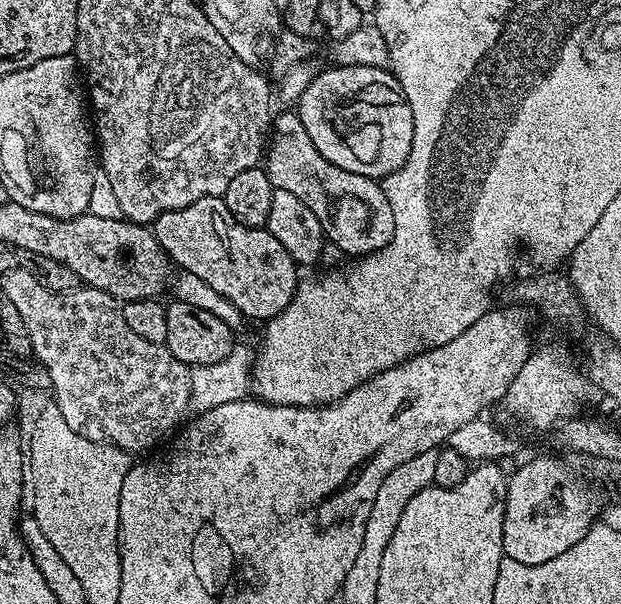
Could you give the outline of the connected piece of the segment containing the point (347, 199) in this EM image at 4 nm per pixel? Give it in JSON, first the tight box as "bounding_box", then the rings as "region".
{"bounding_box":[264,111,395,258],"region":[[[297,111],[273,119],[264,162],[266,175],[275,190],[291,192],[320,220],[326,239],[350,258],[365,257],[383,250],[395,234],[395,217],[385,187],[377,180],[337,168],[324,159],[309,139]]]}

